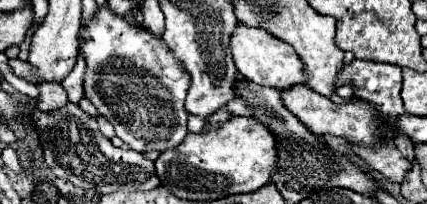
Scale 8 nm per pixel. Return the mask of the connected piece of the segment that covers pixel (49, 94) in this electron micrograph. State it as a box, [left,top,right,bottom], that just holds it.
[38,83,68,111]

